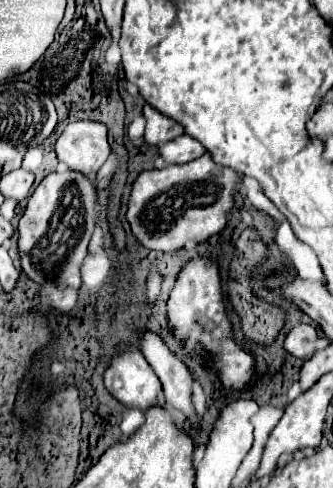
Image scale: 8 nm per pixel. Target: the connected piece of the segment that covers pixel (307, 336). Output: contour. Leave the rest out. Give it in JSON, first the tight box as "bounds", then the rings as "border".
{"bounds":[285,323,317,359],"border":[[[299,323],[299,325],[295,325],[287,333],[287,337],[285,337],[285,349],[293,357],[305,359],[305,357],[309,357],[309,355],[315,353],[315,347],[313,347],[315,339],[317,339],[317,329],[313,325]]]}

